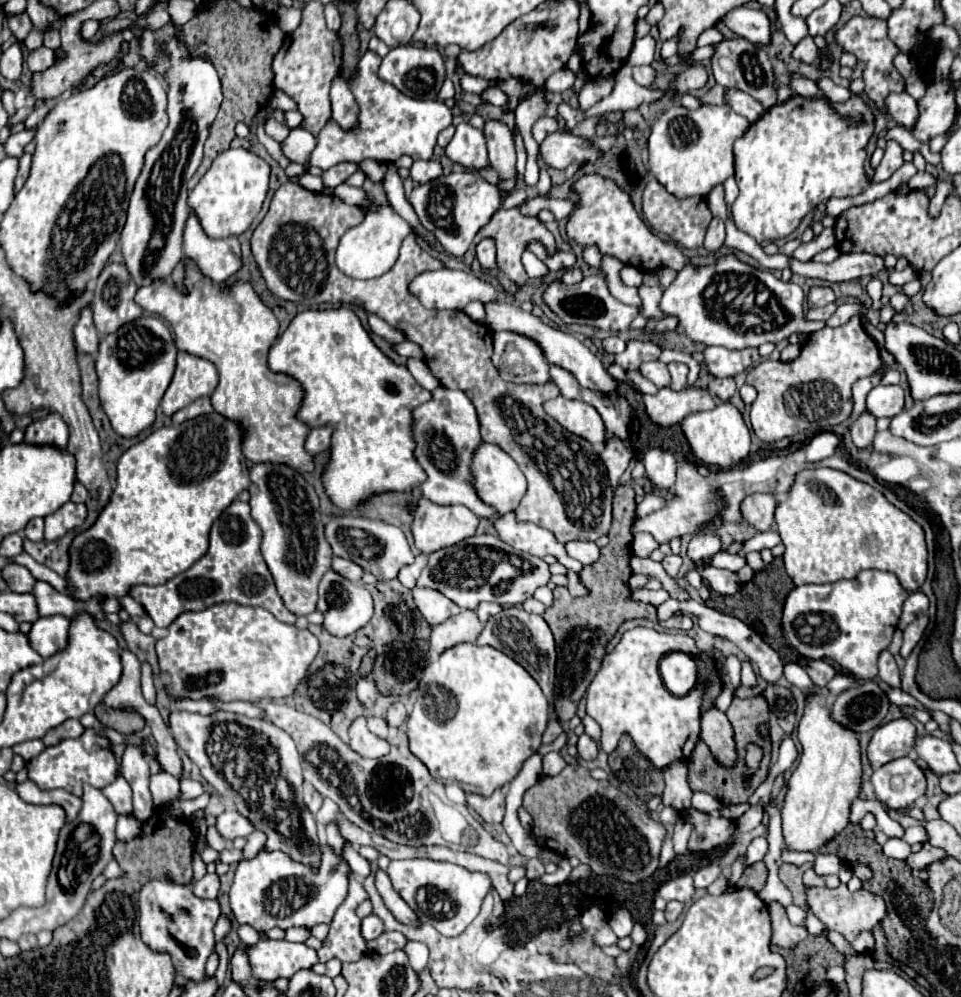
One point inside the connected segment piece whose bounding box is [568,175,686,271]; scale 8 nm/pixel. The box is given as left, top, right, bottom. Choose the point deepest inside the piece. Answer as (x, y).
(605, 216)

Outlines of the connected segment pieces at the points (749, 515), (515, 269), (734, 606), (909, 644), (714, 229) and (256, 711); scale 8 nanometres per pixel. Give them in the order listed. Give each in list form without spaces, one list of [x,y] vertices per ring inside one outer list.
[[[754,493],[744,499],[742,515],[758,531],[770,531],[774,525],[776,505],[778,505],[778,501],[772,493]]]
[[[514,207],[514,209],[500,209],[500,211],[492,217],[492,221],[482,229],[482,237],[494,239],[496,251],[498,251],[498,269],[500,269],[512,283],[516,283],[516,285],[526,285],[526,281],[528,281],[528,275],[526,275],[526,271],[524,271],[524,267],[522,267],[520,257],[522,257],[522,253],[528,249],[528,245],[530,245],[532,241],[540,241],[540,243],[546,247],[548,255],[554,255],[554,253],[556,253],[554,235],[552,235],[552,233],[544,227],[544,223],[540,223],[536,217],[524,217],[524,215],[518,211],[518,207]]]
[[[776,557],[770,565],[766,565],[766,569],[762,573],[756,573],[752,581],[744,583],[740,593],[736,593],[736,597],[724,597],[716,591],[710,591],[710,599],[706,601],[708,607],[714,607],[718,609],[720,613],[724,615],[732,615],[732,617],[738,617],[740,621],[744,621],[748,627],[752,627],[774,651],[778,651],[784,659],[784,663],[798,663],[800,655],[796,651],[792,651],[786,641],[784,641],[784,635],[782,635],[782,625],[780,625],[780,619],[782,619],[782,607],[784,607],[784,601],[786,601],[786,595],[788,591],[794,589],[794,583],[792,579],[788,579],[786,571],[784,571],[784,563],[780,557]]]
[[[920,615],[914,623],[910,623],[910,625],[904,629],[904,643],[902,643],[902,649],[900,649],[900,655],[902,655],[904,659],[912,653],[912,649],[914,649],[916,643],[920,641],[926,625],[928,625],[928,617],[926,617],[926,615]]]
[[[714,217],[712,223],[710,223],[710,227],[708,227],[708,233],[706,233],[704,249],[710,251],[710,253],[718,253],[720,247],[724,245],[724,237],[726,237],[726,233],[724,233],[724,221],[718,219],[718,217]]]
[[[232,701],[232,703],[218,703],[216,705],[222,709],[222,711],[234,711],[234,713],[240,713],[240,715],[248,715],[248,717],[264,717],[264,711],[252,703],[244,703],[244,701]]]

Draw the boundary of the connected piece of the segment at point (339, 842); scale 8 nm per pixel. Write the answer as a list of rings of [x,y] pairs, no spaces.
[[[332,821],[332,823],[326,825],[326,843],[328,843],[328,845],[332,847],[332,851],[342,859],[342,849],[344,849],[344,845],[346,845],[348,841],[340,835],[340,827],[338,827],[336,821]]]

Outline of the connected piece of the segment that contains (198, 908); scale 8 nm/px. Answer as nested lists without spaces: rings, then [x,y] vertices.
[[[150,881],[140,891],[138,899],[139,930],[142,941],[160,953],[170,953],[176,975],[188,981],[204,981],[204,967],[214,951],[214,925],[220,917],[220,905],[216,901],[198,899],[188,885],[176,885],[170,881]]]

